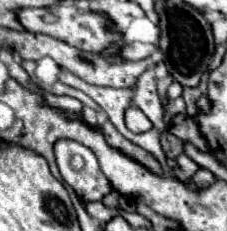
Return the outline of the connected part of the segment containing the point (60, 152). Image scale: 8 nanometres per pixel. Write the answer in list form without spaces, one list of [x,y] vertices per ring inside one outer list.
[[[57,140],[53,144],[53,152],[61,178],[83,202],[101,200],[111,192],[109,180],[103,176],[95,154],[87,146],[75,140]]]

